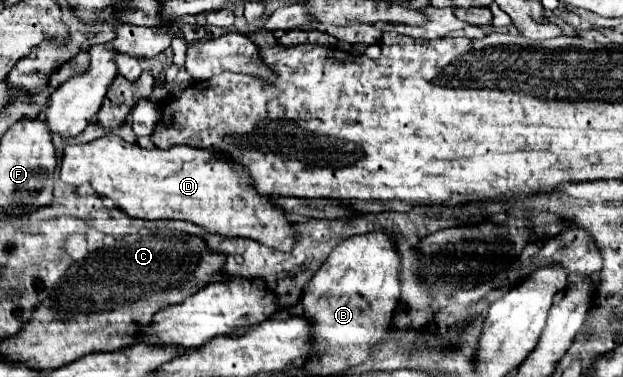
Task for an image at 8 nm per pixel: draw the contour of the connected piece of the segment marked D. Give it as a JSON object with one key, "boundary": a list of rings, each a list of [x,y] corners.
{"boundary":[[[108,134],[90,144],[66,146],[60,180],[72,186],[82,186],[82,184],[92,186],[96,194],[110,198],[122,212],[126,212],[132,218],[186,220],[206,228],[210,234],[220,234],[230,238],[246,236],[280,252],[290,252],[296,244],[296,232],[292,228],[292,222],[288,222],[286,212],[278,204],[274,204],[270,196],[256,192],[256,188],[252,186],[252,178],[244,168],[238,166],[236,170],[228,158],[222,158],[216,152],[206,148],[174,146],[170,150],[160,150],[160,148],[146,150],[138,144],[128,144],[122,138]]]}

